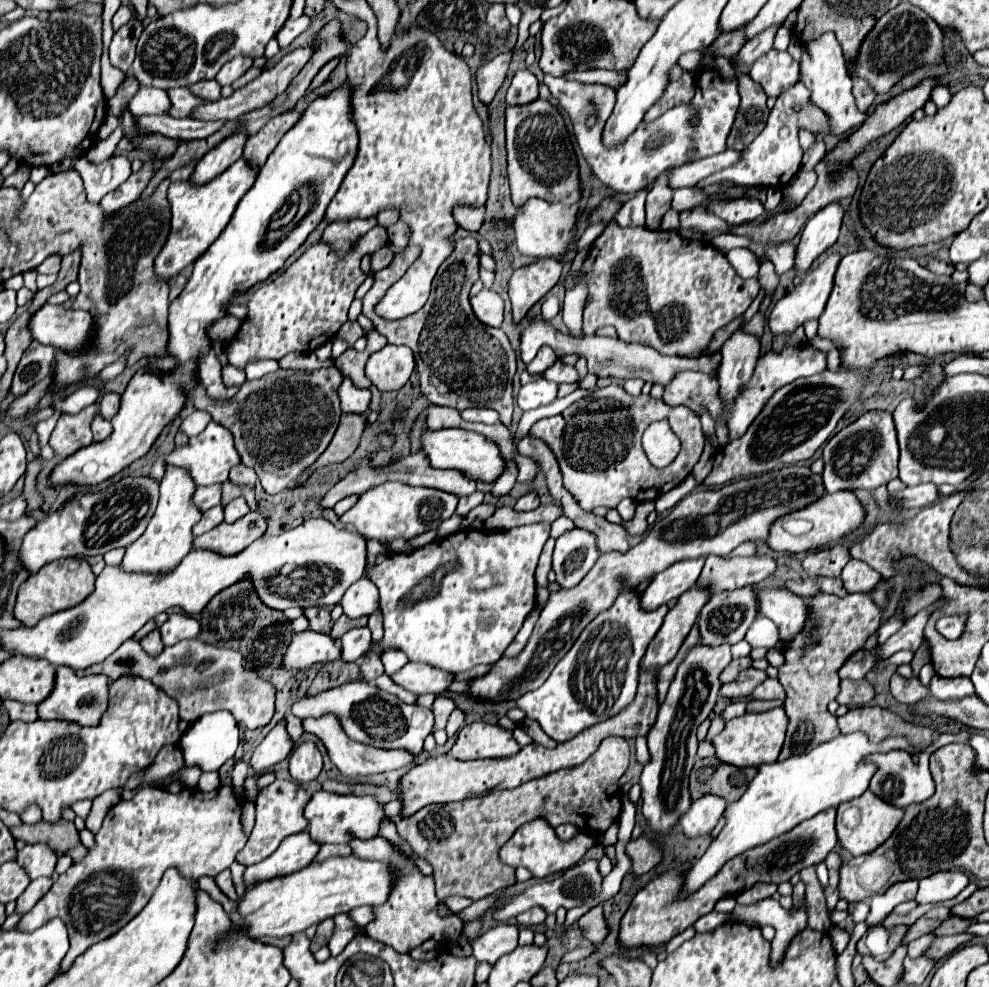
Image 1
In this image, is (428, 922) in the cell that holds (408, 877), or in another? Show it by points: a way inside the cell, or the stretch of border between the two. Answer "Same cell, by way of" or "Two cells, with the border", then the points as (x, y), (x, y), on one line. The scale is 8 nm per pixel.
Same cell, by way of (415, 911)

